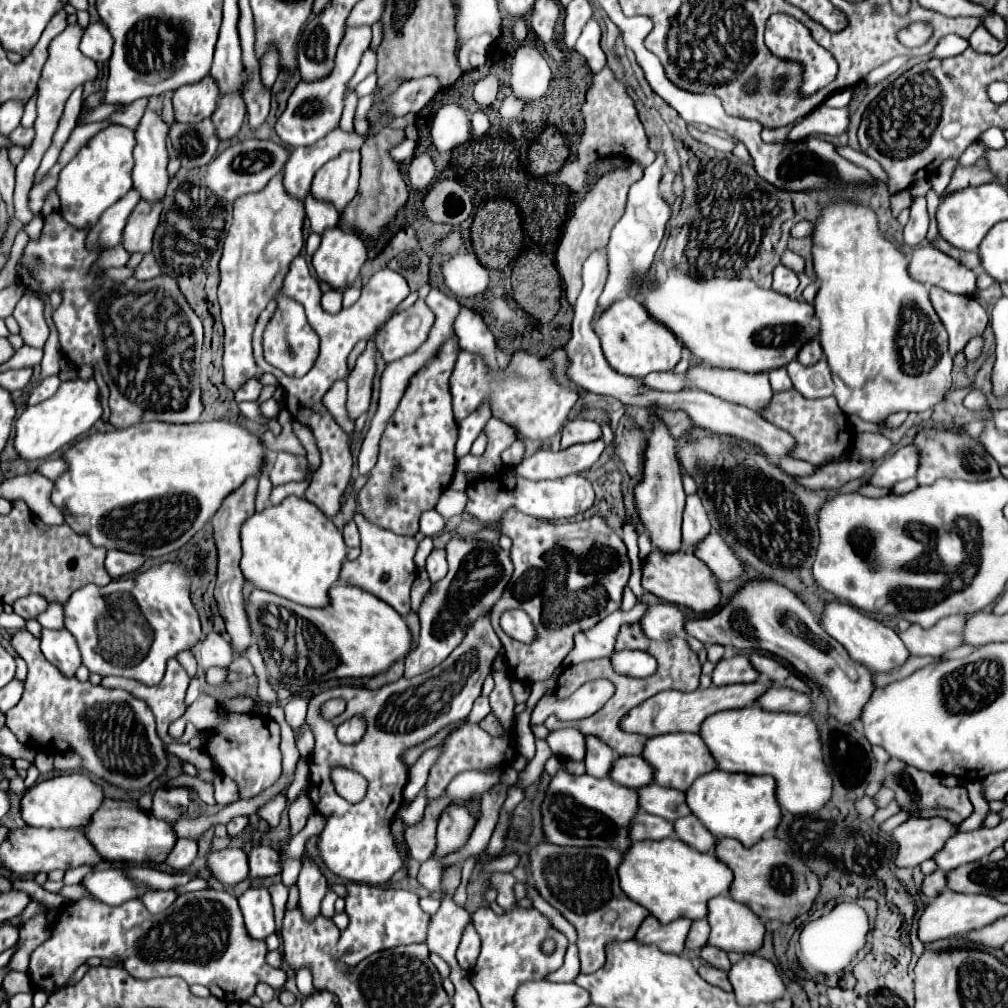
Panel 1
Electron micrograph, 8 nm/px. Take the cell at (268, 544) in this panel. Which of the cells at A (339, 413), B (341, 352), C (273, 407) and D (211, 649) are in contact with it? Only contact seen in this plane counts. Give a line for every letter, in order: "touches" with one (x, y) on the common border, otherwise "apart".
A: apart
B: touches (317, 508)
C: apart
D: apart

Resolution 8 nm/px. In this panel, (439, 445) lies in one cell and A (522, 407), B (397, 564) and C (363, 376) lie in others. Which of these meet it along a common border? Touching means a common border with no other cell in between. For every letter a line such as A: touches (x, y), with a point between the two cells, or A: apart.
A: touches (449, 388)
B: touches (382, 526)
C: apart

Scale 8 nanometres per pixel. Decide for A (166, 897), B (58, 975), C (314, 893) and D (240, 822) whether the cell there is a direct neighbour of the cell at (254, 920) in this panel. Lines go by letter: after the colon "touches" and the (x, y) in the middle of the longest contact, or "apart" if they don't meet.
A: apart
B: touches (244, 922)
C: apart
D: apart

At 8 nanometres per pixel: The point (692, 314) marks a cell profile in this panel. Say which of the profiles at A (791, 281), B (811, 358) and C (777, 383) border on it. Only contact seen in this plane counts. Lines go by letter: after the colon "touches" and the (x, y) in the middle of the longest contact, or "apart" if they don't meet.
A: touches (780, 292)
B: touches (804, 346)
C: touches (777, 368)

